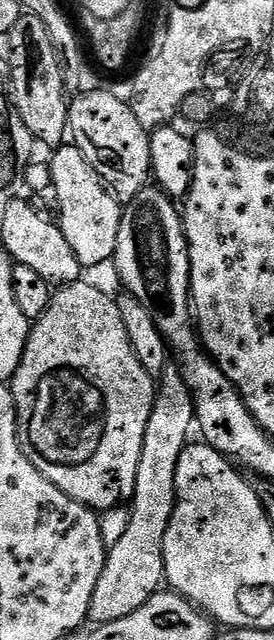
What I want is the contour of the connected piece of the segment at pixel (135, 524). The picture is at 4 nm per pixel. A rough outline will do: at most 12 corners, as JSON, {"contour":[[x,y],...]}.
{"contour":[[180,370],[153,397],[127,529],[108,548],[90,624],[135,613],[165,583],[175,465],[194,427]]}

